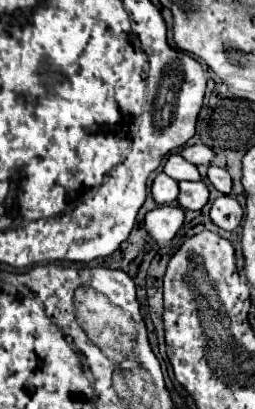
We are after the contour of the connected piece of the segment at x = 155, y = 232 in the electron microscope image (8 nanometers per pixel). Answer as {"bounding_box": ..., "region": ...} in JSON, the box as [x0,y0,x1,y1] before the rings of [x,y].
{"bounding_box":[144,206,184,244],"region":[[[158,206],[144,218],[144,228],[158,244],[170,242],[184,222],[184,210],[178,206]]]}

